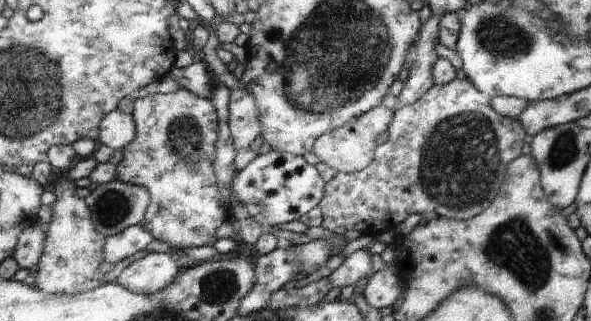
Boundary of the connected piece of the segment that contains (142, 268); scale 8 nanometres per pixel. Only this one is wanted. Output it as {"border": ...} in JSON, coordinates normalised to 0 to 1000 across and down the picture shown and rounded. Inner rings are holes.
{"border":[[[261,785],[225,816],[200,863],[200,882],[220,907],[257,919],[281,900],[305,857],[301,810],[284,785]]]}

